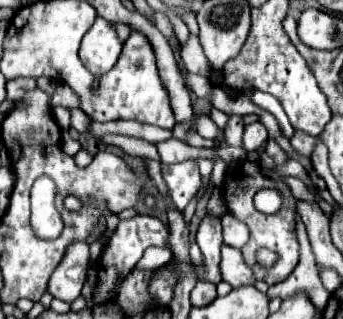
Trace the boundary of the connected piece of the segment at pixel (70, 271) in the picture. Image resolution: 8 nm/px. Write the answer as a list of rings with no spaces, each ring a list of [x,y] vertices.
[[[74,242],[66,248],[60,266],[54,270],[48,290],[54,298],[64,302],[74,302],[80,296],[82,284],[86,280],[86,268],[90,262],[90,252],[86,242]]]

